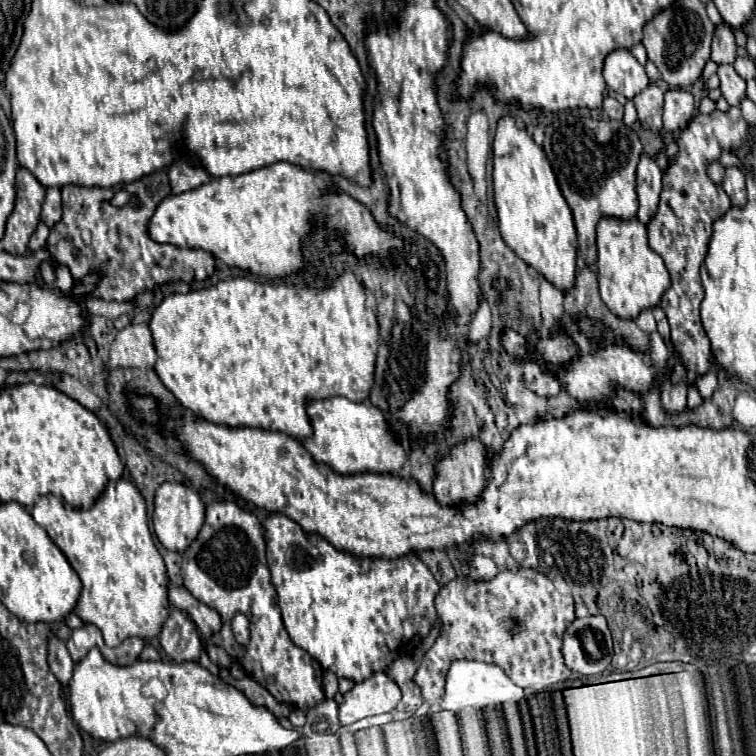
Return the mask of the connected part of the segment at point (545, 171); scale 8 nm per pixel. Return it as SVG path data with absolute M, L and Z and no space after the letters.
M511 116L499 120L493 138L493 200L505 244L555 288L573 288L577 274L577 234L573 214L557 186L545 152L525 130L517 128Z

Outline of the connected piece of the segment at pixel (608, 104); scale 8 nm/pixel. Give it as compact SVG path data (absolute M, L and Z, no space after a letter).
M605 96L603 98L603 112L609 118L615 118L615 120L621 120L623 118L623 106L613 96Z

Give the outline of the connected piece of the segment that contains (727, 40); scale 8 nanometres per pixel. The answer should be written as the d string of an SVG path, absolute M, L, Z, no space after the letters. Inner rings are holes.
M721 22L715 26L713 32L711 60L715 60L717 64L733 64L735 58L737 58L737 44L735 44L733 30L725 22Z

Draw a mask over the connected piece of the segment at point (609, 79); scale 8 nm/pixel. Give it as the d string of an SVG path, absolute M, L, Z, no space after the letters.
M625 48L613 50L605 58L603 78L605 78L607 90L621 92L629 100L649 86L649 78L645 74L645 68Z

